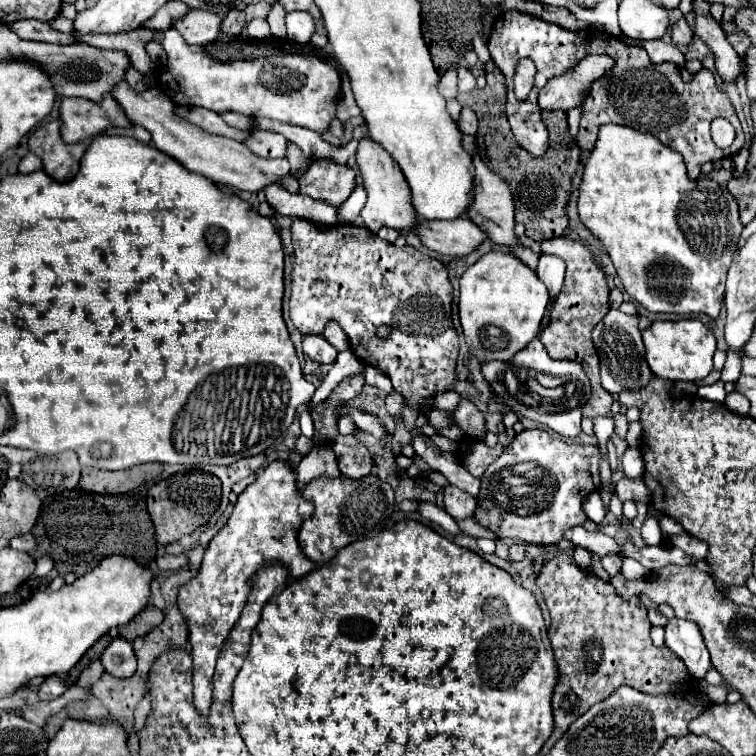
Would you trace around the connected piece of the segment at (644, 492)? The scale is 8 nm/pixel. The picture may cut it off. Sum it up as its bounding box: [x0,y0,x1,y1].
[616,477,650,503]

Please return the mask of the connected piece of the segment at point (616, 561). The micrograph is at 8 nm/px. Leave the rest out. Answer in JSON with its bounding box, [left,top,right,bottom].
[601,554,622,577]

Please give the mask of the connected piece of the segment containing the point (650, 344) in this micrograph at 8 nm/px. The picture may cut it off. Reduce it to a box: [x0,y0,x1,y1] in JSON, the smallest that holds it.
[642,319,716,381]

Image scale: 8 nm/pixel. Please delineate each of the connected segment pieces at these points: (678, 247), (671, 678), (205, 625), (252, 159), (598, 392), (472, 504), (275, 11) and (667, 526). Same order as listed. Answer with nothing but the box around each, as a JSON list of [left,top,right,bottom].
[[578,123,742,319],[536,555,690,755],[178,459,316,713],[112,81,290,193],[540,235,612,417],[444,485,476,521],[266,3,286,39],[660,515,684,543]]

